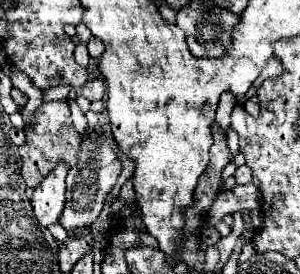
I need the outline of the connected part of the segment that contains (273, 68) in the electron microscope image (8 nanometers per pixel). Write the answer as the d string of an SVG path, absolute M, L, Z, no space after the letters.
M271 58L271 60L265 64L265 68L263 68L261 76L253 82L253 86L255 86L255 88L259 88L263 80L267 80L267 78L275 78L275 74L279 74L279 72L281 72L281 62L277 62L277 58Z

